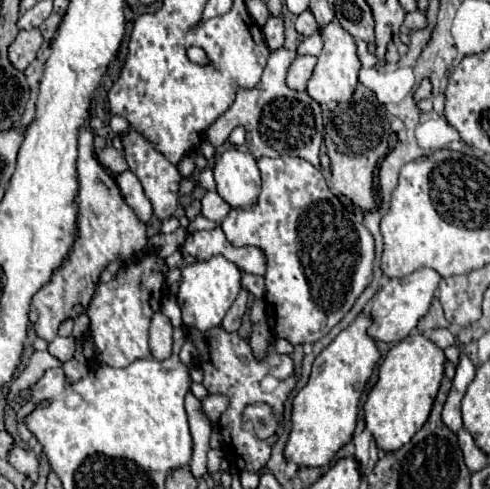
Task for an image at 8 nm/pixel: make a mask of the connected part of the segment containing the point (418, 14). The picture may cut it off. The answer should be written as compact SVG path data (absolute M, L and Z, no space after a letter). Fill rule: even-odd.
M417 9L413 13L407 13L405 15L405 23L403 23L409 31L419 31L419 29L425 29L427 27L427 13Z

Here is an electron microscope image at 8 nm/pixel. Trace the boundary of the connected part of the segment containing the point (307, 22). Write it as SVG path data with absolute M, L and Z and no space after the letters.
M305 11L305 13L301 13L301 15L297 17L295 27L297 27L297 31L299 31L303 37L309 37L309 35L315 33L315 27L319 27L319 25L315 23L313 13L311 13L311 11Z

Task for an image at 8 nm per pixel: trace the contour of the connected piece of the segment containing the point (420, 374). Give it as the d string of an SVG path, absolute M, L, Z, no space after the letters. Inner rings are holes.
M413 333L397 343L379 367L379 381L365 401L365 423L373 433L377 447L383 451L397 451L409 443L413 433L425 425L429 409L437 397L437 389L445 377L445 353L439 345L421 333Z

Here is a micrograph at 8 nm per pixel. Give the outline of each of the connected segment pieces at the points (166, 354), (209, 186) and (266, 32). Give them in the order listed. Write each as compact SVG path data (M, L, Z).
M157 311L151 319L151 329L149 329L149 349L155 359L163 361L171 357L171 343L173 343L171 335L173 335L171 319L165 313Z
M207 167L200 171L198 183L208 191L216 191L212 168Z
M283 15L269 17L269 21L263 27L263 37L271 51L283 47Z

